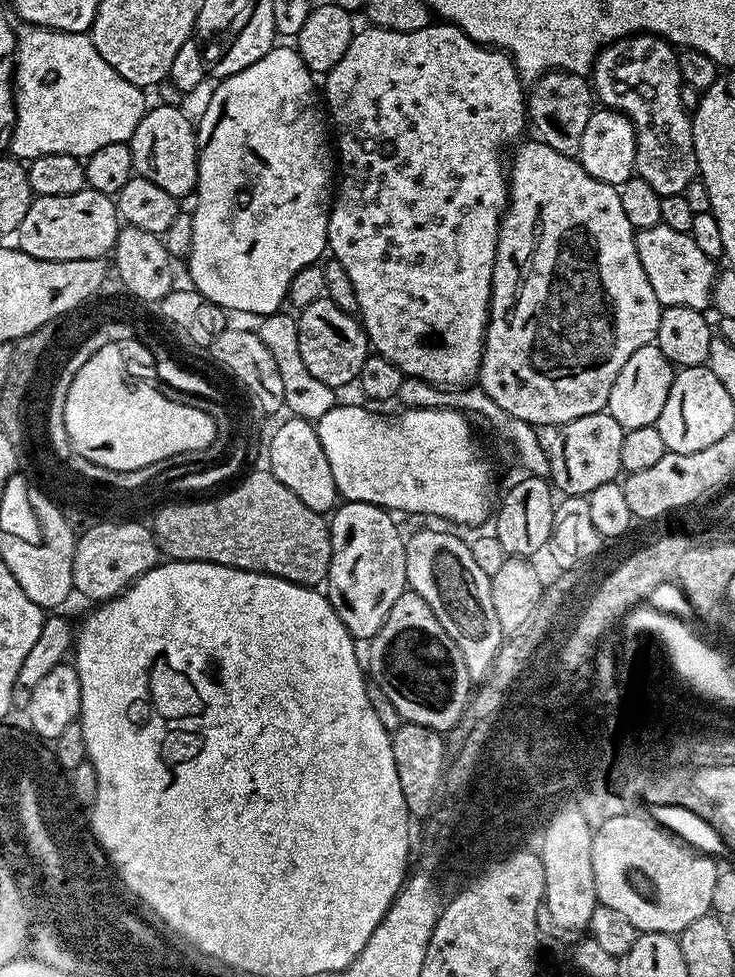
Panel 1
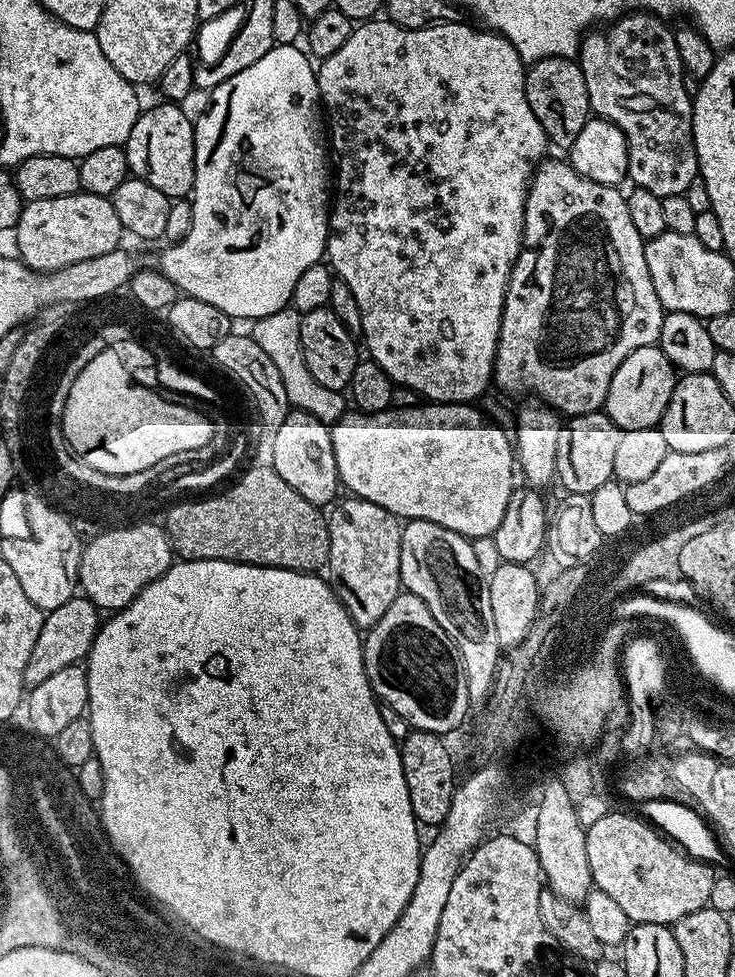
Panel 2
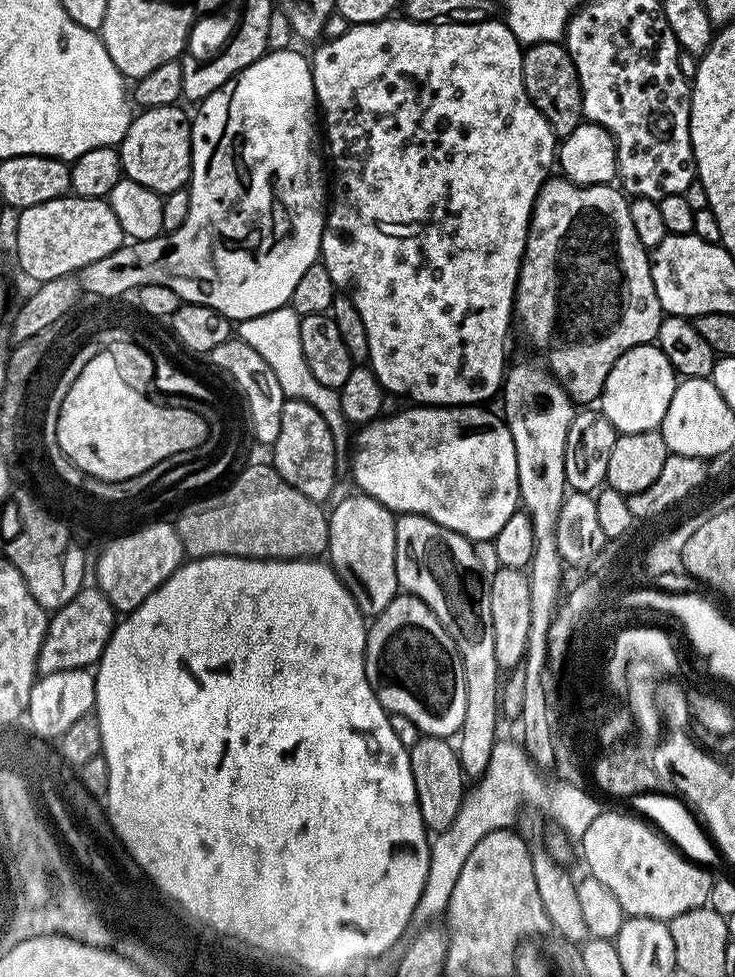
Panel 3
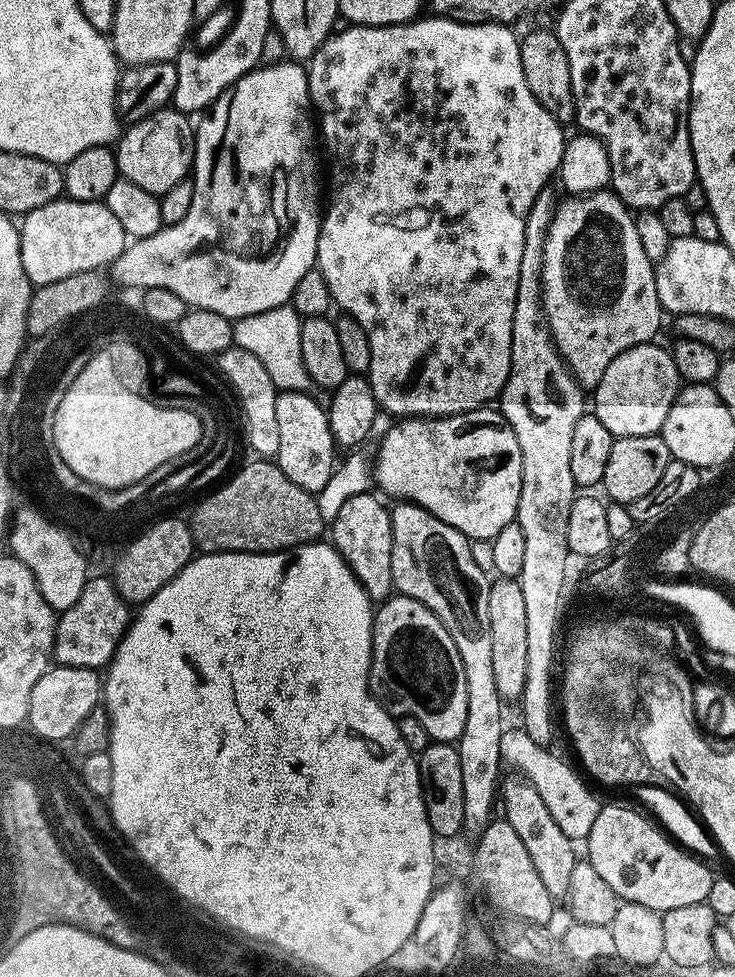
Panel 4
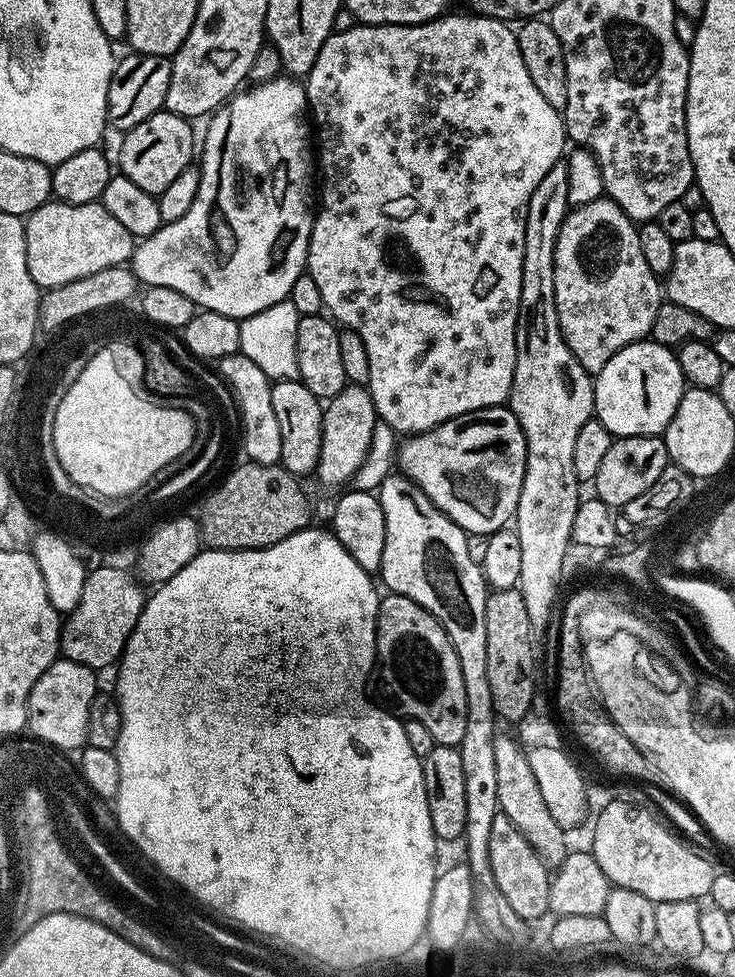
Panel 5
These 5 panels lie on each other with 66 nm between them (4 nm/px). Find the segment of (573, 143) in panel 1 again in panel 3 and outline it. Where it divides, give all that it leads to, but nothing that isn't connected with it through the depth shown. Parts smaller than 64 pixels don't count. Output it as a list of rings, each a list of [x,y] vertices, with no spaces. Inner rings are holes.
[[[563,43],[534,44],[524,48],[522,62],[522,82],[530,102],[534,102],[550,124],[557,138],[574,134],[574,130],[584,120],[582,110],[582,86],[578,82],[578,70],[574,70],[574,58],[570,58]]]

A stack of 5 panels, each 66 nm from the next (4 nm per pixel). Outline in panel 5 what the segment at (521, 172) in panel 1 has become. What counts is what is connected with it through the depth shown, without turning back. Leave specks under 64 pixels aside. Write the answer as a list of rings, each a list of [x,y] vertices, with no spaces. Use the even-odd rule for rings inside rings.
[[[601,198],[573,207],[562,222],[554,250],[556,263],[556,309],[566,346],[590,374],[595,374],[626,346],[645,339],[654,326],[654,314],[662,303],[662,284],[646,266],[642,246],[638,246],[637,225],[613,200]]]

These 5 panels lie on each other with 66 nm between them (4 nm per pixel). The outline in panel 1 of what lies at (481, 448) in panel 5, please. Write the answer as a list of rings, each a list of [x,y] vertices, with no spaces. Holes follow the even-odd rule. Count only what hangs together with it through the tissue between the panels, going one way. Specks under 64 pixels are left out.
[[[344,402],[337,403],[335,408],[331,408],[326,414],[322,414],[322,418],[320,420],[315,421],[316,426],[316,433],[318,434],[318,442],[322,444],[322,451],[326,454],[326,462],[330,462],[330,474],[334,474],[334,486],[336,487],[337,493],[345,501],[353,500],[354,502],[366,502],[367,504],[377,504],[380,508],[387,508],[391,510],[393,513],[401,514],[400,512],[417,512],[420,516],[437,516],[440,520],[453,520],[456,524],[480,524],[483,522],[484,519],[489,516],[490,513],[493,511],[494,508],[494,500],[492,504],[492,468],[490,465],[487,464],[486,461],[480,457],[480,448],[476,445],[476,440],[472,437],[472,428],[468,425],[469,417],[465,415],[462,411],[456,411],[452,408],[411,408],[405,407],[403,410],[404,412],[400,412],[397,416],[383,416],[380,412],[371,412],[368,408],[363,408],[360,404],[344,404]]]

